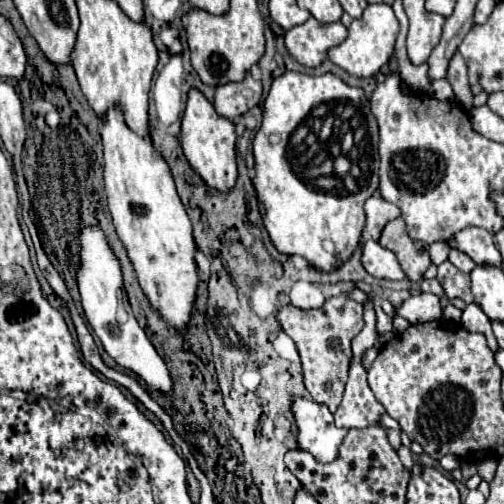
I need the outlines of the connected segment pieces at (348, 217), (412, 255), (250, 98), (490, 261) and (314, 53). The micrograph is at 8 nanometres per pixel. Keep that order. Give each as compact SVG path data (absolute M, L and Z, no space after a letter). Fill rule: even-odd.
M285 72L273 80L271 90L263 102L263 122L253 138L255 176L253 186L263 208L265 230L277 248L277 252L303 256L317 270L335 270L339 262L345 262L359 244L365 228L365 200L379 186L379 128L369 110L369 100L363 88L345 84L335 74L301 74ZM337 158L349 160L347 174L339 176L333 168ZM353 162L361 166L361 172L353 176Z
M401 218L391 220L383 228L383 234L379 238L379 244L383 248L391 250L397 256L397 260L399 260L405 276L413 284L417 284L419 280L423 280L425 270L431 266L431 260L429 260L429 244L409 238L409 234L405 230L405 222Z
M247 72L243 82L229 82L215 88L215 110L229 118L237 120L247 110L261 102L261 82Z
M467 228L449 240L449 246L465 252L479 266L501 268L501 254L493 244L493 234L483 228Z
M309 18L305 24L285 32L285 46L299 64L315 68L327 58L329 48L341 44L345 38L347 28L341 22L321 24L315 18Z

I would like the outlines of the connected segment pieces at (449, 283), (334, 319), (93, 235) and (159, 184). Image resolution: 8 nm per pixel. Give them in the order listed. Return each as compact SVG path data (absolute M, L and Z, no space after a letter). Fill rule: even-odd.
M443 262L437 266L437 280L441 282L447 298L461 298L465 304L473 302L473 294L471 294L471 280L469 274L457 270L451 262Z
M335 296L325 300L325 304L315 310L301 310L287 304L277 312L277 320L299 350L305 388L311 392L315 402L323 402L331 412L335 412L343 398L353 358L351 340L363 328L363 306L351 298Z
M85 226L79 234L79 268L77 268L77 286L81 292L81 304L83 312L87 316L89 326L99 336L105 352L123 368L133 370L137 376L141 376L153 390L159 390L163 394L169 394L173 388L169 370L161 356L155 352L153 344L149 342L145 330L137 324L127 300L125 300L125 286L123 286L123 272L117 256L113 254L109 240L105 232L99 226ZM119 300L125 300L125 308L129 312L129 320L125 324L119 324L115 320L115 312L119 306Z
M109 108L101 116L101 142L103 142L103 166L105 166L105 192L109 200L109 212L113 216L113 224L117 230L117 236L127 248L127 254L135 266L135 272L139 276L139 284L149 298L151 306L161 314L161 318L177 328L179 332L185 332L191 316L191 308L195 302L195 292L199 284L197 276L197 264L193 258L195 252L195 240L191 234L191 220L183 208L183 202L175 190L175 182L169 170L169 164L165 158L157 152L157 148L147 140L137 136L123 118L123 112L119 108Z

